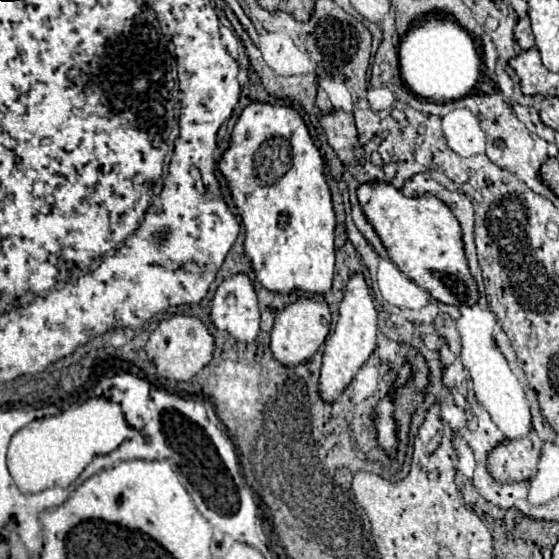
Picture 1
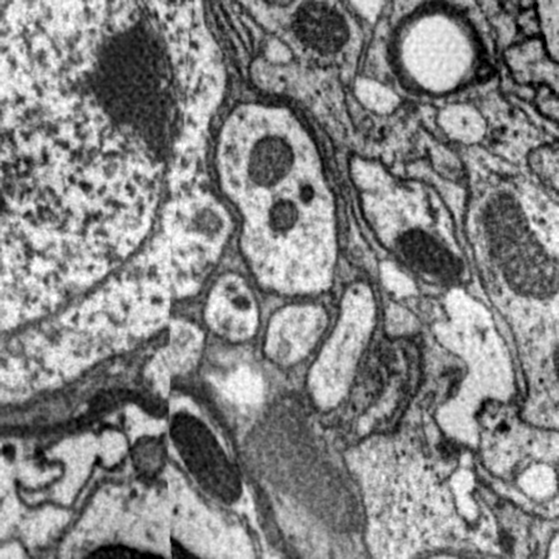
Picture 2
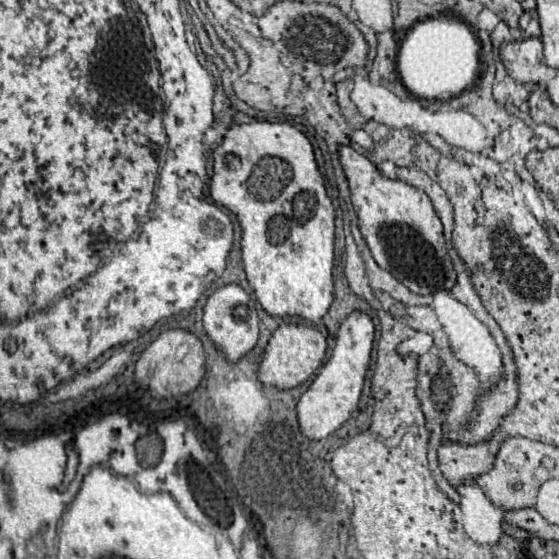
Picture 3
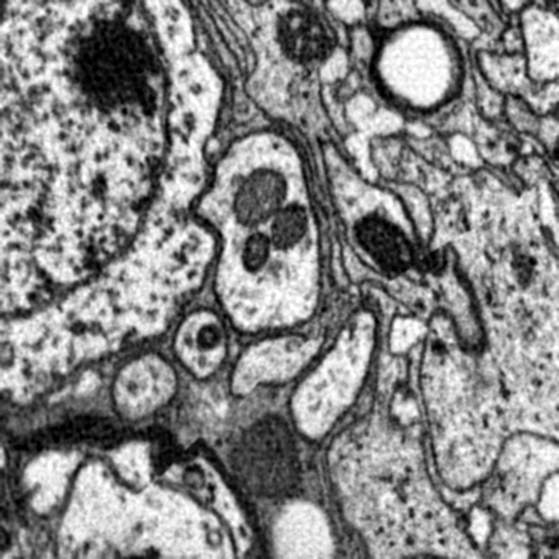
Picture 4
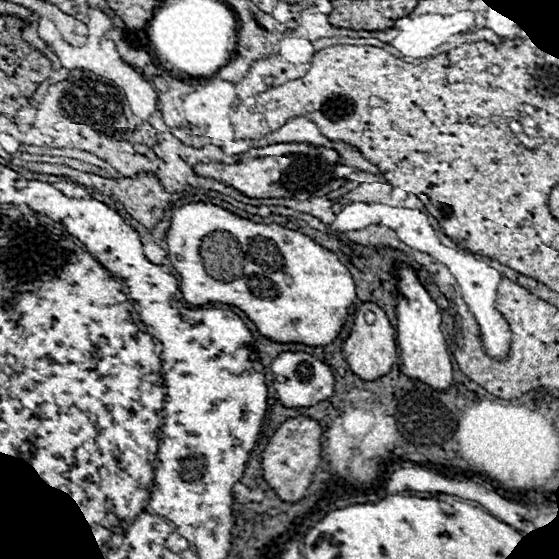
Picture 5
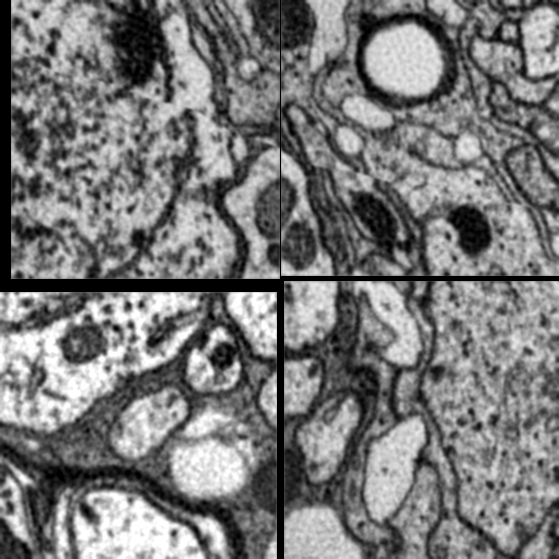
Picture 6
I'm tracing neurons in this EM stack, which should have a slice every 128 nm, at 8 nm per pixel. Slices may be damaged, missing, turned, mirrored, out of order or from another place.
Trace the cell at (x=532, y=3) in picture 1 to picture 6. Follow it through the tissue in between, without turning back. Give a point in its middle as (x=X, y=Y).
(x=542, y=34)

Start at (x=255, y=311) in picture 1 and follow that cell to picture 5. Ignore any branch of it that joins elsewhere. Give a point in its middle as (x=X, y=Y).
(x=303, y=381)

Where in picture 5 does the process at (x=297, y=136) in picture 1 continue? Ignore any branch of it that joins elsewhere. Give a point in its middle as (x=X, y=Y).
(x=292, y=288)

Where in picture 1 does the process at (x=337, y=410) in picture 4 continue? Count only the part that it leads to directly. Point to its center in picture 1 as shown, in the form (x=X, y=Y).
(x=356, y=334)

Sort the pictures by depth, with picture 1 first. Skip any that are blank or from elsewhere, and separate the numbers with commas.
1, 2, 3, 4, 5, 6

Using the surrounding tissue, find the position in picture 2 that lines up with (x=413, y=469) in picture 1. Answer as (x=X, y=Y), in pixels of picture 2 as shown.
(x=416, y=453)

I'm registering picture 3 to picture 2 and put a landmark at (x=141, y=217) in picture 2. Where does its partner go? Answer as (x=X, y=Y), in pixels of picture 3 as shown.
(x=140, y=199)

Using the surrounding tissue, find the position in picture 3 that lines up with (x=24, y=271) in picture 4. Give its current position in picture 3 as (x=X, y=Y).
(x=25, y=262)

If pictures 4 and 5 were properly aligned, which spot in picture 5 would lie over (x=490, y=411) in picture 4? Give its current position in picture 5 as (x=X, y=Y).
(x=509, y=199)

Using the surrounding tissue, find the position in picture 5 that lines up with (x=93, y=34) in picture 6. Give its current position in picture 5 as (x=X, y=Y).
(x=0, y=277)

